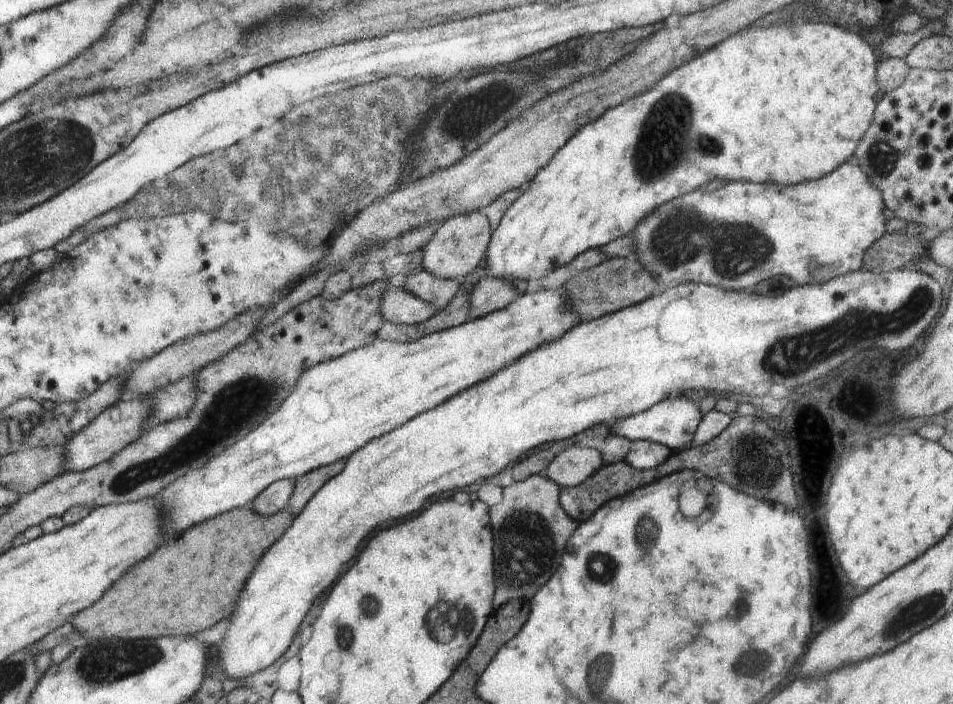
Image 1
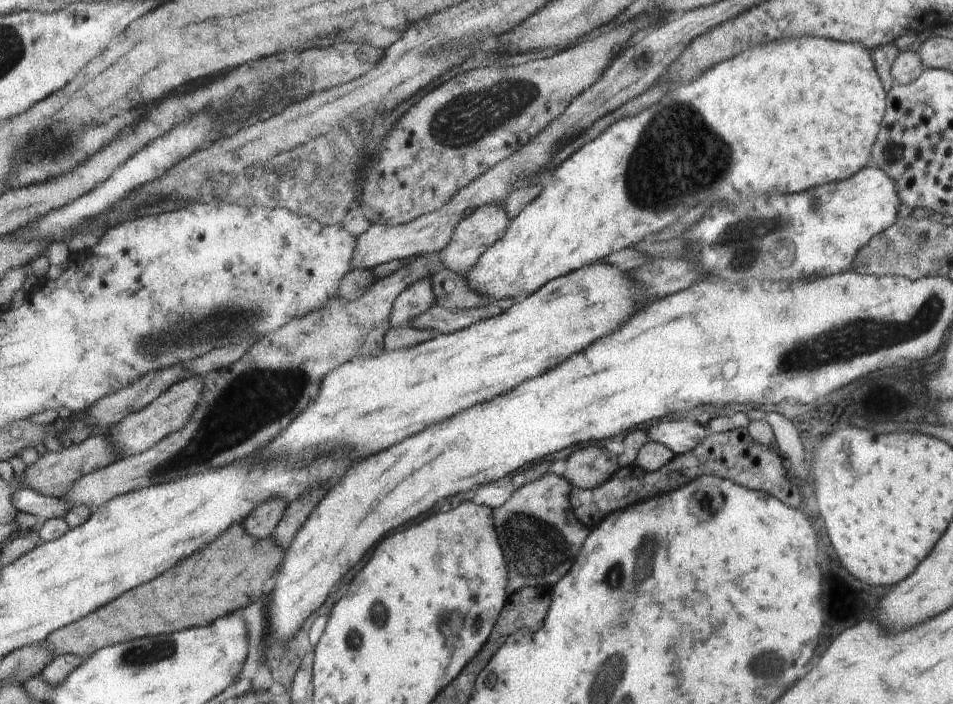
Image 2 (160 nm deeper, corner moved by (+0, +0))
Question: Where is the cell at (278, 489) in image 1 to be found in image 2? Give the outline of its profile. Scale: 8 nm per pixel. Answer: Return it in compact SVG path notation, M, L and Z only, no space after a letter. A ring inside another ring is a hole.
M273 499L266 501L264 505L258 505L245 519L246 532L257 539L267 539L273 536L286 508L288 508L287 504L282 499Z

